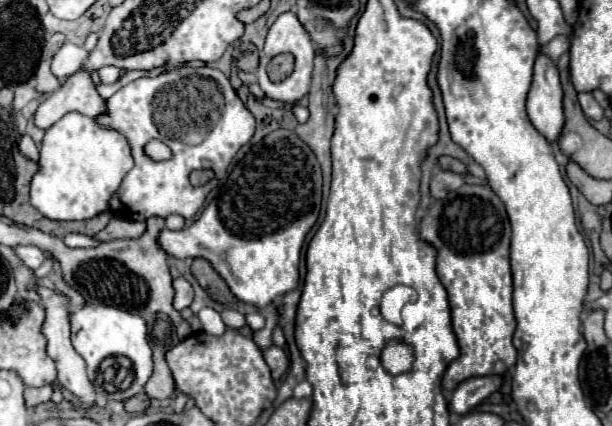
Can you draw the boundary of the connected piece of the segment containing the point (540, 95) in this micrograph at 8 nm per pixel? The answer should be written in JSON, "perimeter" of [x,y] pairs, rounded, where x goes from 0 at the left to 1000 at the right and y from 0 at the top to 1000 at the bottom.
{"perimeter":[[[881,129],[874,138],[871,195],[861,223],[861,270],[874,303],[897,331],[910,331],[920,303],[920,251],[917,251],[920,214],[913,195],[913,167],[907,148]]]}

